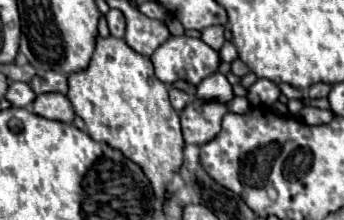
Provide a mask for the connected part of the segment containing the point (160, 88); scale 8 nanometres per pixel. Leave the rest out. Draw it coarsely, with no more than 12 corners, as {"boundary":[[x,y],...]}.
{"boundary":[[114,36],[68,76],[94,140],[136,162],[156,198],[184,138],[152,62]]}

